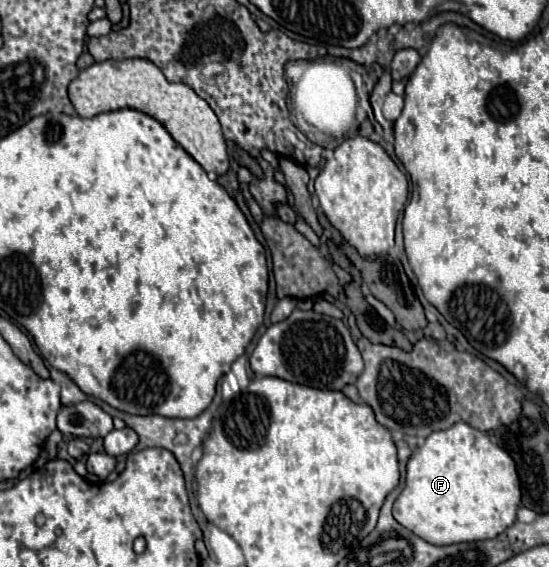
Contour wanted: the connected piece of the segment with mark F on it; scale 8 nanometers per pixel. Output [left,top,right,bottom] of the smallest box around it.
[393,423,521,545]

